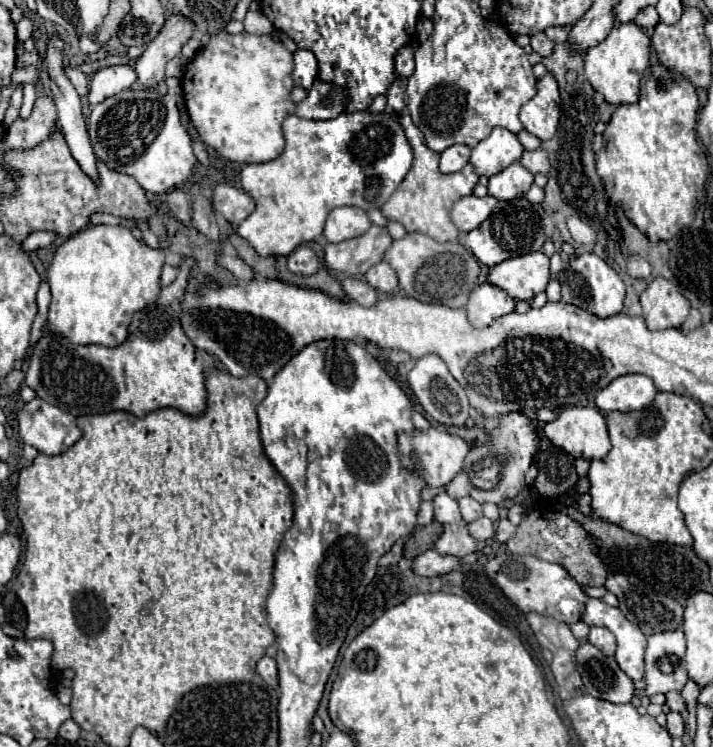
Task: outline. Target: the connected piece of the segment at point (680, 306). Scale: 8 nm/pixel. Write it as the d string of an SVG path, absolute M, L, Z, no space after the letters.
M662 277L648 283L646 291L640 295L640 303L648 329L680 327L690 311L688 299Z

